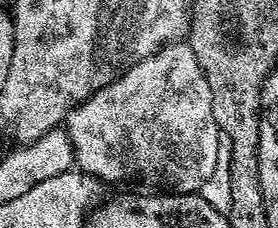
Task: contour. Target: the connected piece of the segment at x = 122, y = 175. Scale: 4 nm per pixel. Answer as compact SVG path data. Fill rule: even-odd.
M171 42L165 46L156 55L144 58L140 62L136 62L133 66L126 69L125 72L119 74L115 80L108 86L104 86L99 92L93 92L87 100L74 105L70 111L70 115L64 121L64 127L70 141L74 147L75 165L86 175L94 176L103 183L109 182L126 182L128 180L142 180L152 184L160 184L168 186L175 193L192 192L197 193L212 176L216 170L216 154L218 153L218 123L212 114L212 90L208 90L208 82L206 75L202 72L200 62L196 62L196 54L191 50L189 43Z

